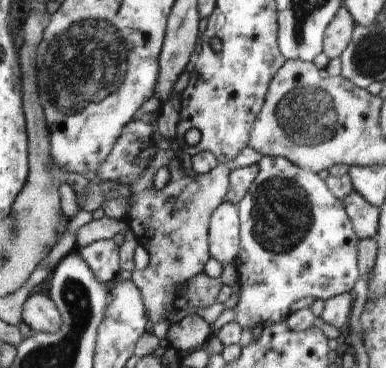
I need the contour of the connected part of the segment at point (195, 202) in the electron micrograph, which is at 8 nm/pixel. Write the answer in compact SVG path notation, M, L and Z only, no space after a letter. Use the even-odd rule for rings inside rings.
M158 149L148 166L133 181L124 184L95 178L90 181L87 195L81 198L78 204L80 210L92 213L108 200L128 198L124 220L135 234L137 244L144 246L149 254L148 266L141 271L135 270L131 279L143 292L143 303L149 315L153 316L154 323L160 322L164 313L172 308L178 297L178 286L187 283L198 272L202 273L206 260L210 258L207 241L209 222L216 207L227 200L231 171L228 165L219 164L209 173L190 177L185 174L182 163L173 155L172 149ZM161 166L168 168L170 177L167 177L162 189L156 189L153 180Z

